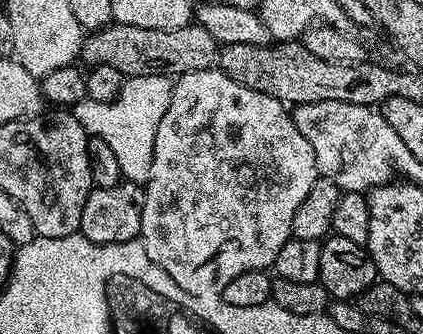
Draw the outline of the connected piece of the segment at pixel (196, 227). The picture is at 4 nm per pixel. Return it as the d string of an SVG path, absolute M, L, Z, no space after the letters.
M216 67L179 74L172 88L170 107L166 107L166 115L162 117L162 123L158 125L158 135L154 139L154 159L150 167L150 179L143 186L144 206L140 228L143 252L150 255L152 262L163 269L165 277L175 282L181 292L201 297L215 294L212 293L215 289L216 292L223 290L224 285L230 283L230 279L246 271L267 270L275 266L278 251L282 251L284 244L292 237L294 215L298 207L302 207L306 195L310 195L317 180L318 170L314 159L314 147L310 147L310 143L306 143L306 135L298 131L285 102L238 83Z

